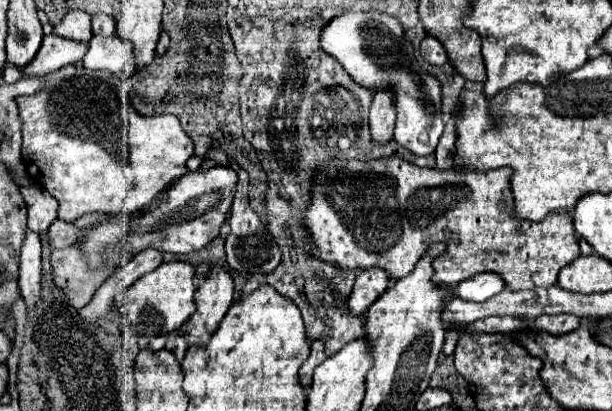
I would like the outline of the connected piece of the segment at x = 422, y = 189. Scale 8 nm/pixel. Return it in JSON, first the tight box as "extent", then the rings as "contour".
{"extent":[306,159,580,291],"contour":[[[402,159],[378,161],[330,161],[326,171],[318,173],[312,191],[312,205],[306,213],[306,227],[316,247],[308,247],[320,259],[338,265],[340,269],[370,269],[382,267],[390,277],[400,279],[412,271],[420,255],[430,243],[446,241],[448,249],[434,259],[434,283],[454,285],[482,271],[502,275],[512,291],[550,287],[556,283],[562,267],[580,257],[578,237],[572,225],[572,215],[550,213],[544,221],[534,223],[514,217],[514,195],[510,185],[510,167],[494,171],[440,171],[420,169]]]}

